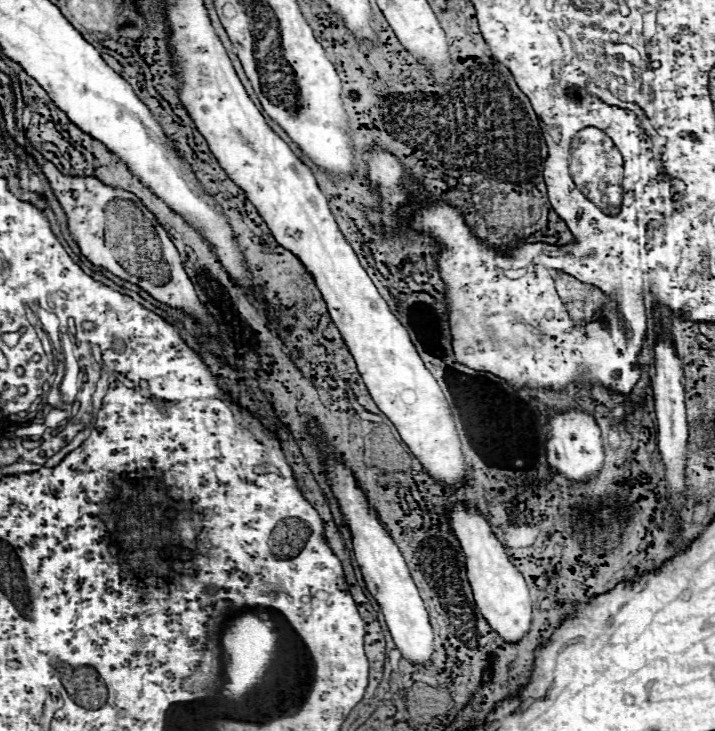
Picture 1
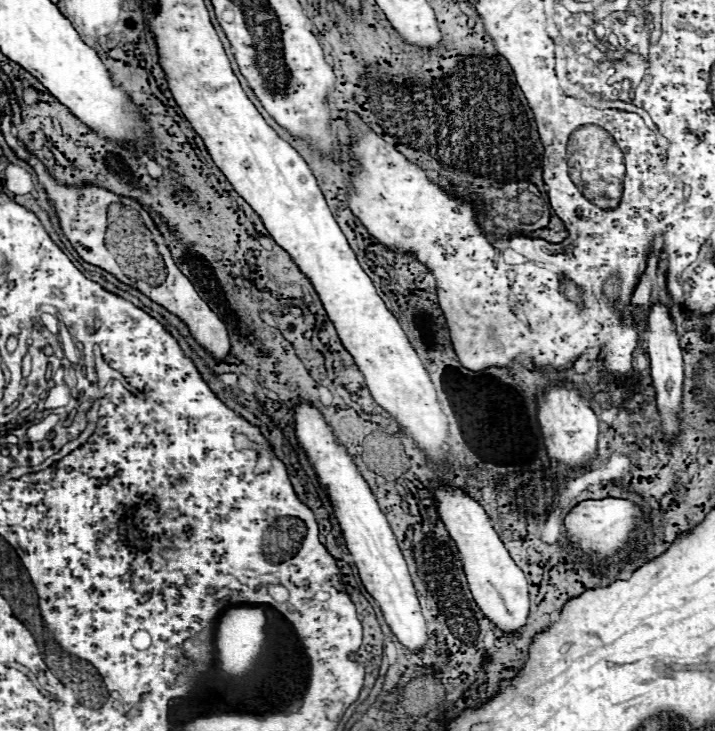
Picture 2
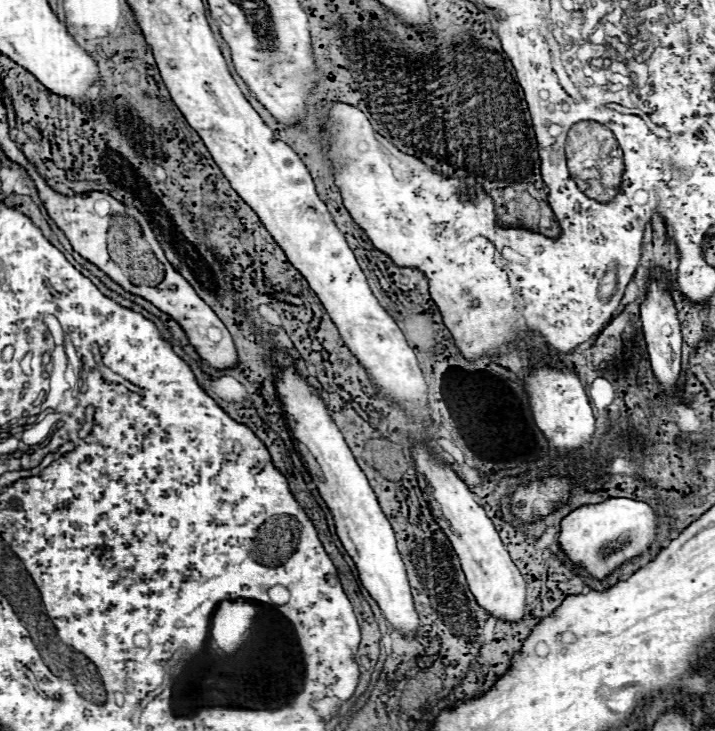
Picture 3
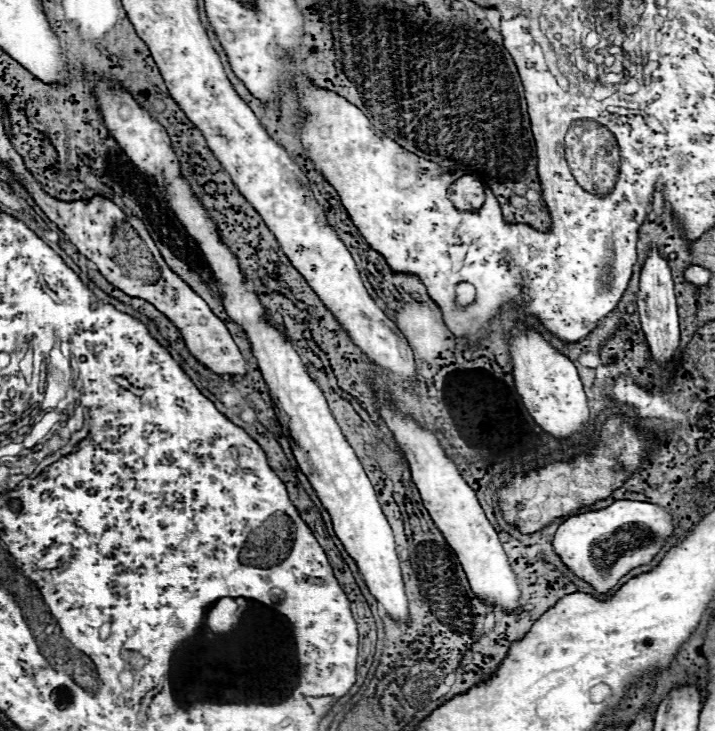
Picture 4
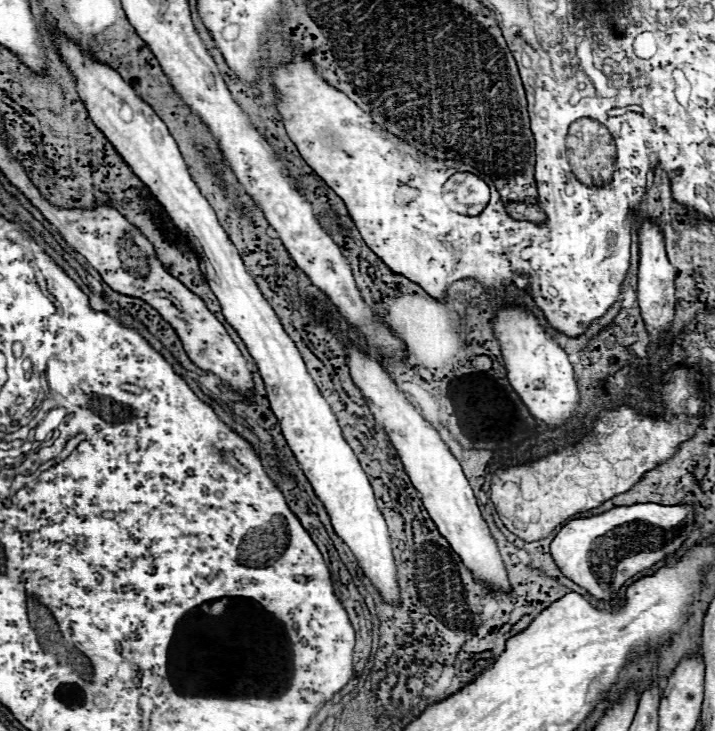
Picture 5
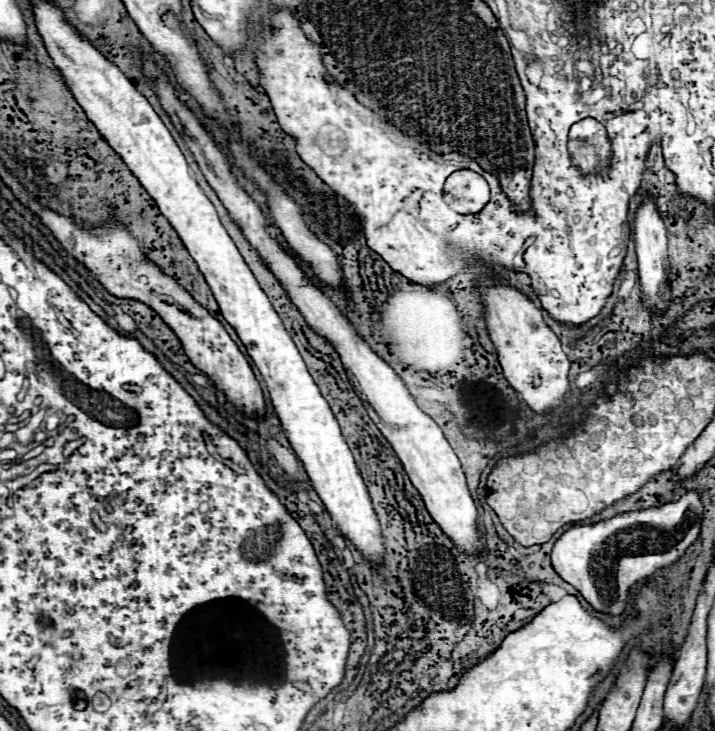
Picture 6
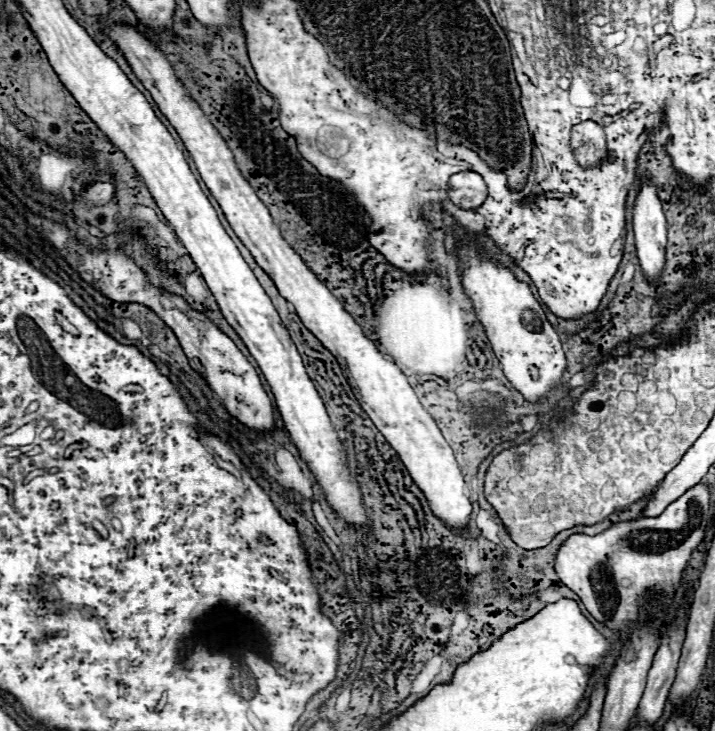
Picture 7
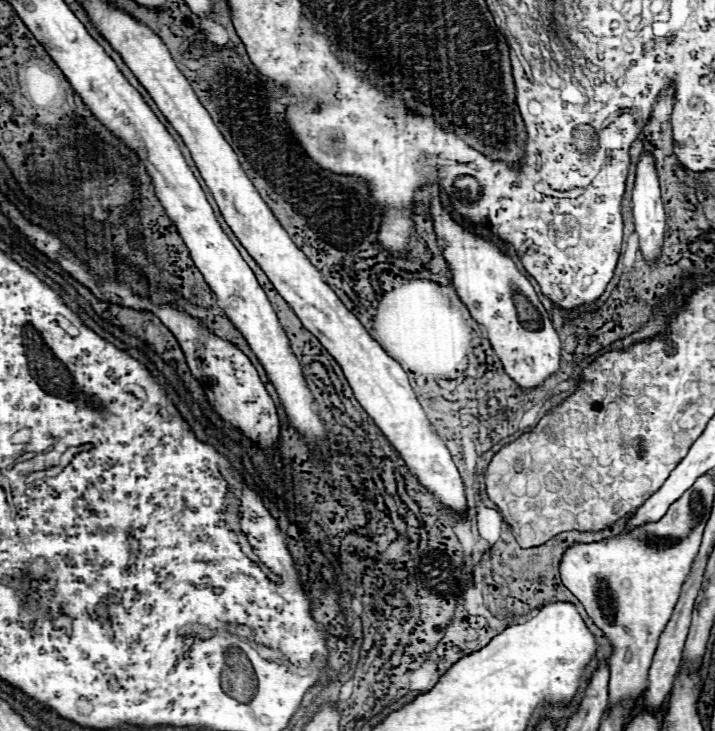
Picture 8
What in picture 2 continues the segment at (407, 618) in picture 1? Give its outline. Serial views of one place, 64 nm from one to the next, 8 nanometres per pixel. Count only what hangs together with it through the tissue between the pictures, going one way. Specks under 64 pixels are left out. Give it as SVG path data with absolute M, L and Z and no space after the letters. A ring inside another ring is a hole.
M310 404L294 406L294 418L296 418L298 442L308 452L308 458L314 464L322 490L328 494L334 506L334 514L340 522L346 546L354 558L354 564L358 568L364 588L372 594L372 598L382 608L382 614L392 634L398 638L398 642L412 652L422 652L428 642L426 620L424 620L412 578L408 574L406 562L402 558L402 552L394 540L388 520L384 518L382 510L376 504L376 498L372 496L370 488L366 486L364 478L360 476L358 468L350 460L346 450L336 442L332 430L324 422L324 416L314 406Z

